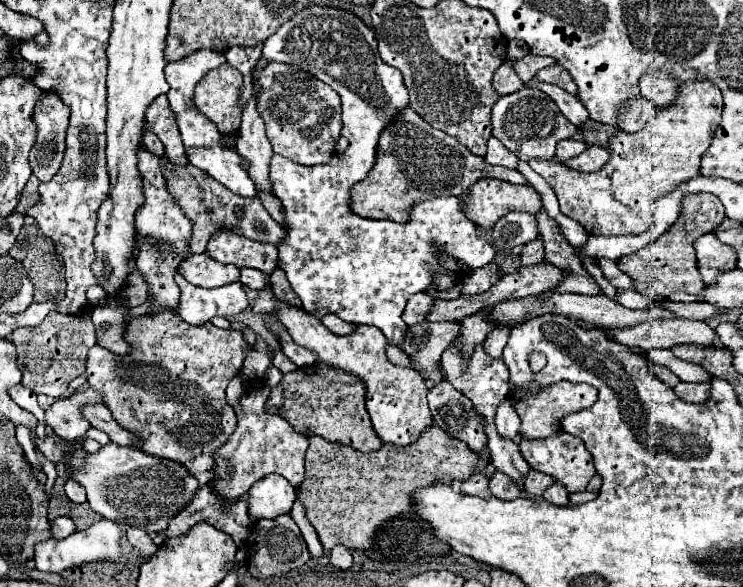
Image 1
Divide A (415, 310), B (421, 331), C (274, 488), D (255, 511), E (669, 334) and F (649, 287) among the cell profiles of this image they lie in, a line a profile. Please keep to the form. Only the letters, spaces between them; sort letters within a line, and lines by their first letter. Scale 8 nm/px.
A
B
C D
E
F

